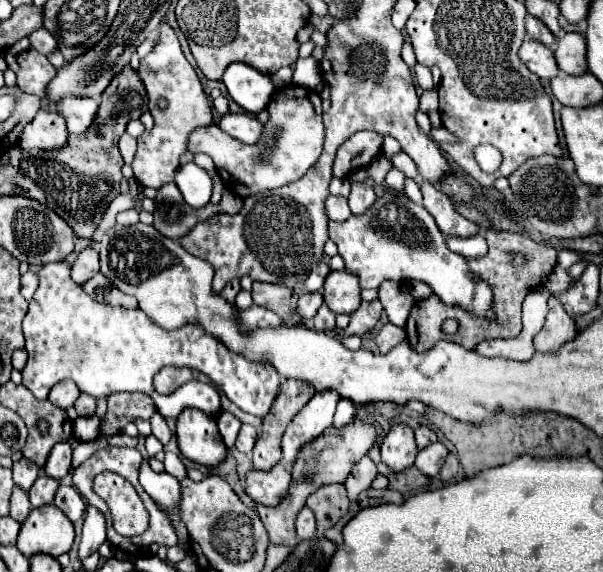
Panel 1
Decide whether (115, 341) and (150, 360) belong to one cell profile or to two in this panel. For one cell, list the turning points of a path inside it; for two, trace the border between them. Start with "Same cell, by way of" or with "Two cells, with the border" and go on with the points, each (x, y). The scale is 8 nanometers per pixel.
Same cell, by way of (133, 350)

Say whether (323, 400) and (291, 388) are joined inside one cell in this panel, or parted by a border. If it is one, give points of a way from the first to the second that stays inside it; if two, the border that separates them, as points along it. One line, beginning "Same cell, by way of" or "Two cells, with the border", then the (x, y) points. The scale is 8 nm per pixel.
Two cells, with the border (283, 458), (281, 440), (288, 423), (317, 392)

